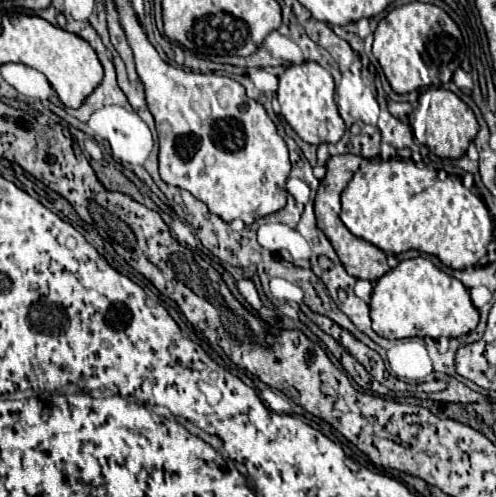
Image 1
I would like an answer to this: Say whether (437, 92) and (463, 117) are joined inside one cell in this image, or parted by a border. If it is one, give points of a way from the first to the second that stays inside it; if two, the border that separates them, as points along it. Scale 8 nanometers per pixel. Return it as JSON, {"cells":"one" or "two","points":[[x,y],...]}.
{"cells":"one","points":[[453,102]]}

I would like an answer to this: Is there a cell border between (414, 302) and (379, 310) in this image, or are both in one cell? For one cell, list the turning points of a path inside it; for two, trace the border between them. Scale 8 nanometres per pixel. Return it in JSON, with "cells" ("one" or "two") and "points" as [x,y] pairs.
{"cells":"one","points":[[398,306]]}

